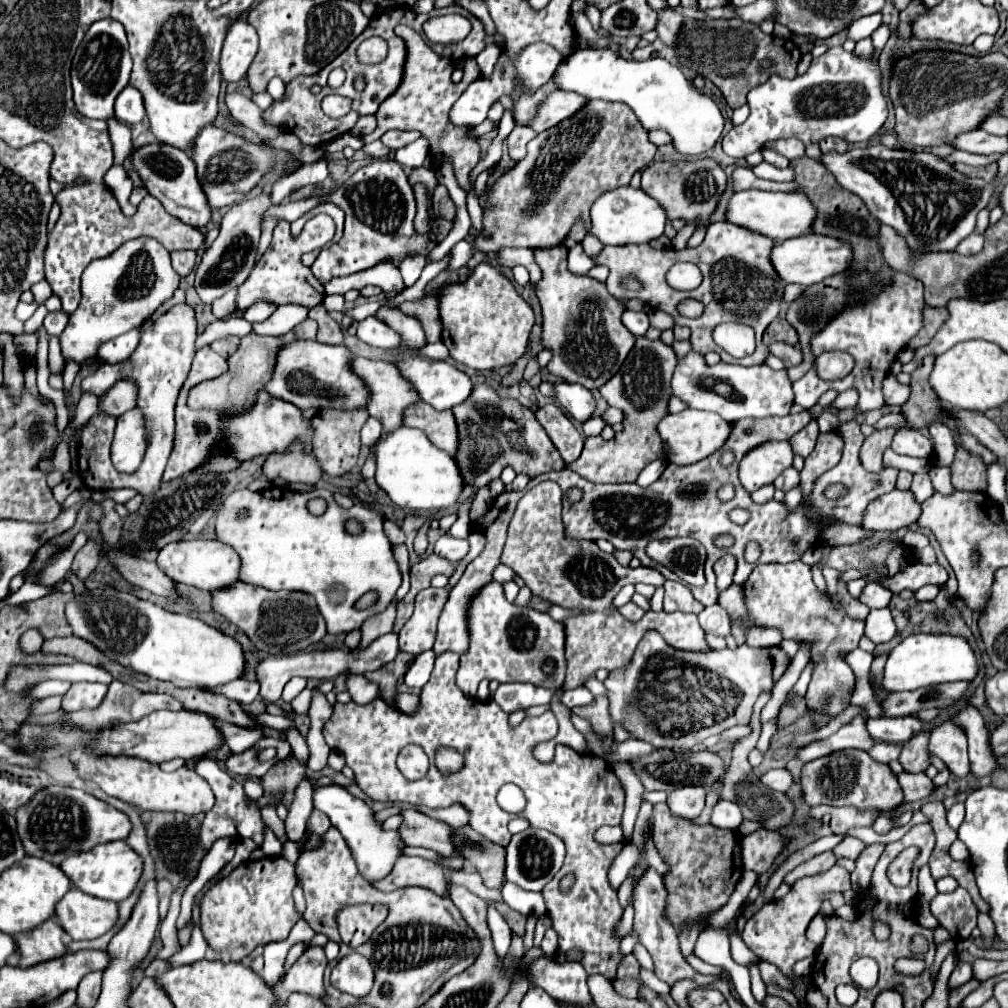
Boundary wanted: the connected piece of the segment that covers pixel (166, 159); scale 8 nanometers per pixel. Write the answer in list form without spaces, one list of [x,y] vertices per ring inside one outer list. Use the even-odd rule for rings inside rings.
[[[153,142],[153,144],[135,148],[131,154],[131,162],[141,182],[145,184],[147,192],[155,196],[171,216],[191,226],[205,226],[211,220],[211,208],[197,180],[195,162],[187,152],[177,150],[175,146],[169,146],[163,142]]]

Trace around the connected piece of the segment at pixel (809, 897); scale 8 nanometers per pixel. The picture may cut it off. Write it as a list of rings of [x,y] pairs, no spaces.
[[[833,866],[831,870],[827,870],[825,874],[817,874],[817,876],[807,876],[801,878],[797,884],[793,884],[791,892],[781,898],[781,900],[771,900],[767,902],[759,912],[755,912],[753,916],[747,918],[745,928],[739,932],[741,940],[747,944],[747,948],[757,956],[763,958],[771,964],[775,964],[785,976],[788,976],[795,983],[794,995],[800,1005],[806,1003],[806,993],[809,989],[806,976],[797,976],[793,972],[793,964],[815,956],[817,946],[813,946],[813,942],[809,942],[805,938],[805,930],[809,926],[809,922],[813,920],[813,916],[819,912],[821,902],[823,902],[823,892],[829,890],[837,890],[837,892],[845,892],[851,888],[851,880],[849,880],[849,872],[843,866]]]

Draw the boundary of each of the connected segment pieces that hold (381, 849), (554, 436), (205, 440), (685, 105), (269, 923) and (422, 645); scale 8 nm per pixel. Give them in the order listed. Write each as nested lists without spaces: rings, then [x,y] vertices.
[[[309,778],[311,780],[311,788],[313,788],[313,808],[321,810],[323,814],[329,816],[331,824],[341,832],[341,836],[347,840],[353,856],[355,856],[355,862],[359,866],[359,872],[369,880],[381,880],[385,878],[393,864],[397,862],[397,858],[401,856],[401,848],[403,848],[403,842],[399,838],[399,832],[397,830],[383,830],[381,824],[373,818],[373,812],[371,808],[351,796],[343,786],[337,786],[337,784],[331,784],[331,786],[317,786],[317,780],[315,778]]]
[[[547,404],[539,408],[535,414],[564,462],[569,464],[577,460],[583,450],[585,436],[571,424],[571,420],[563,414],[563,410],[555,404]]]
[[[209,346],[197,350],[189,378],[185,380],[185,384],[179,390],[179,398],[177,398],[177,406],[175,406],[175,422],[177,422],[175,446],[173,446],[171,458],[167,462],[165,474],[163,474],[163,482],[175,480],[179,476],[185,476],[185,474],[201,468],[205,462],[209,462],[209,458],[213,456],[213,452],[219,446],[223,446],[225,452],[231,458],[235,458],[237,462],[245,462],[245,460],[251,460],[261,454],[267,456],[271,452],[287,452],[289,446],[293,444],[293,440],[303,440],[307,446],[307,452],[313,452],[311,422],[303,420],[301,410],[297,406],[293,406],[291,402],[281,402],[279,398],[273,398],[265,390],[257,392],[255,404],[249,410],[235,414],[235,416],[221,414],[219,410],[191,410],[187,406],[189,388],[193,388],[195,384],[199,384],[203,380],[213,380],[215,376],[225,374],[225,370],[227,370],[227,360],[219,354],[215,354]]]
[[[587,48],[565,58],[555,70],[553,82],[557,90],[577,92],[585,98],[603,98],[627,104],[645,130],[665,130],[673,140],[673,148],[685,156],[699,156],[707,152],[723,132],[723,116],[717,104],[691,86],[679,66],[663,58],[635,62],[617,58],[611,50]]]
[[[283,856],[245,862],[235,868],[229,878],[213,886],[201,900],[201,930],[209,946],[217,952],[231,954],[231,960],[243,960],[255,946],[285,940],[301,918],[293,902],[293,886],[297,882],[295,866]]]
[[[425,588],[417,594],[415,612],[399,632],[399,648],[403,652],[421,654],[433,648],[437,620],[447,602],[447,588]]]

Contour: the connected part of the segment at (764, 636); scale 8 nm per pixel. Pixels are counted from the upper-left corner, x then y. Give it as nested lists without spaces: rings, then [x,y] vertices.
[[[753,628],[747,634],[747,644],[749,646],[757,646],[757,648],[771,648],[771,646],[779,646],[781,642],[781,632],[777,632],[775,628]]]

